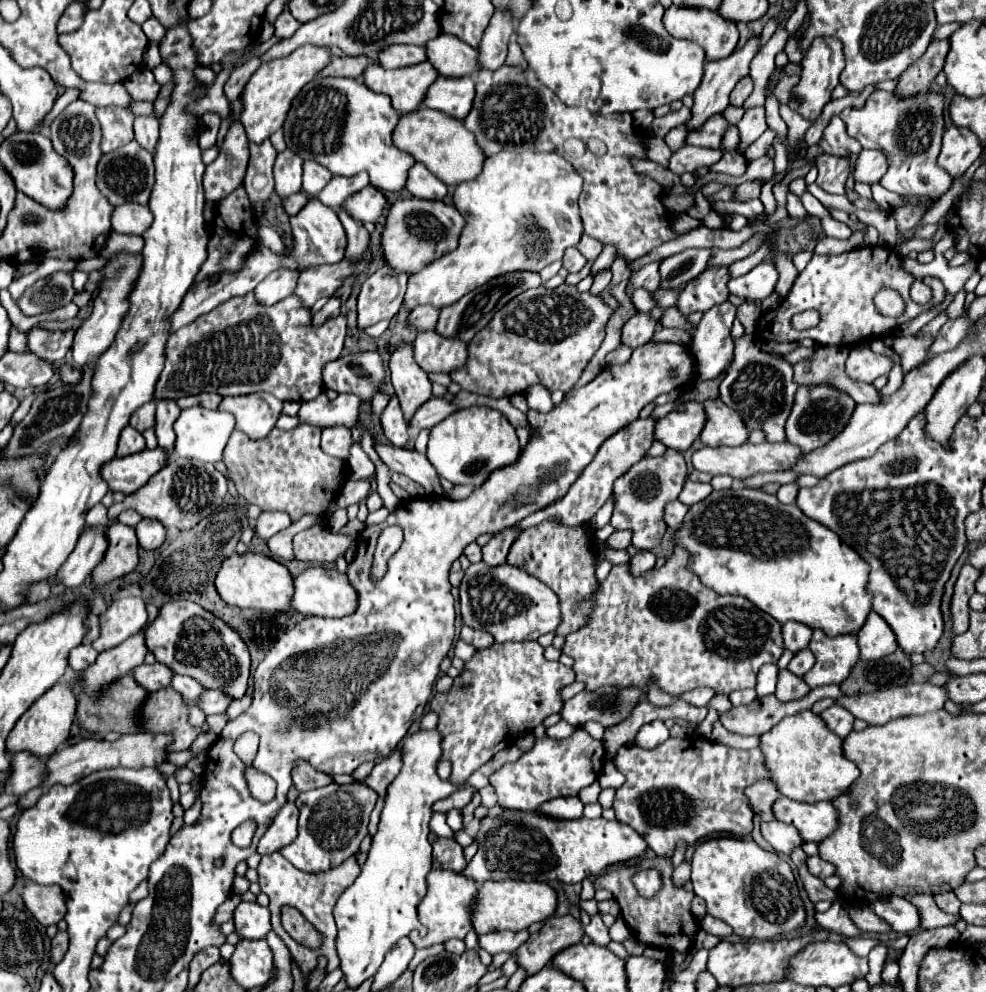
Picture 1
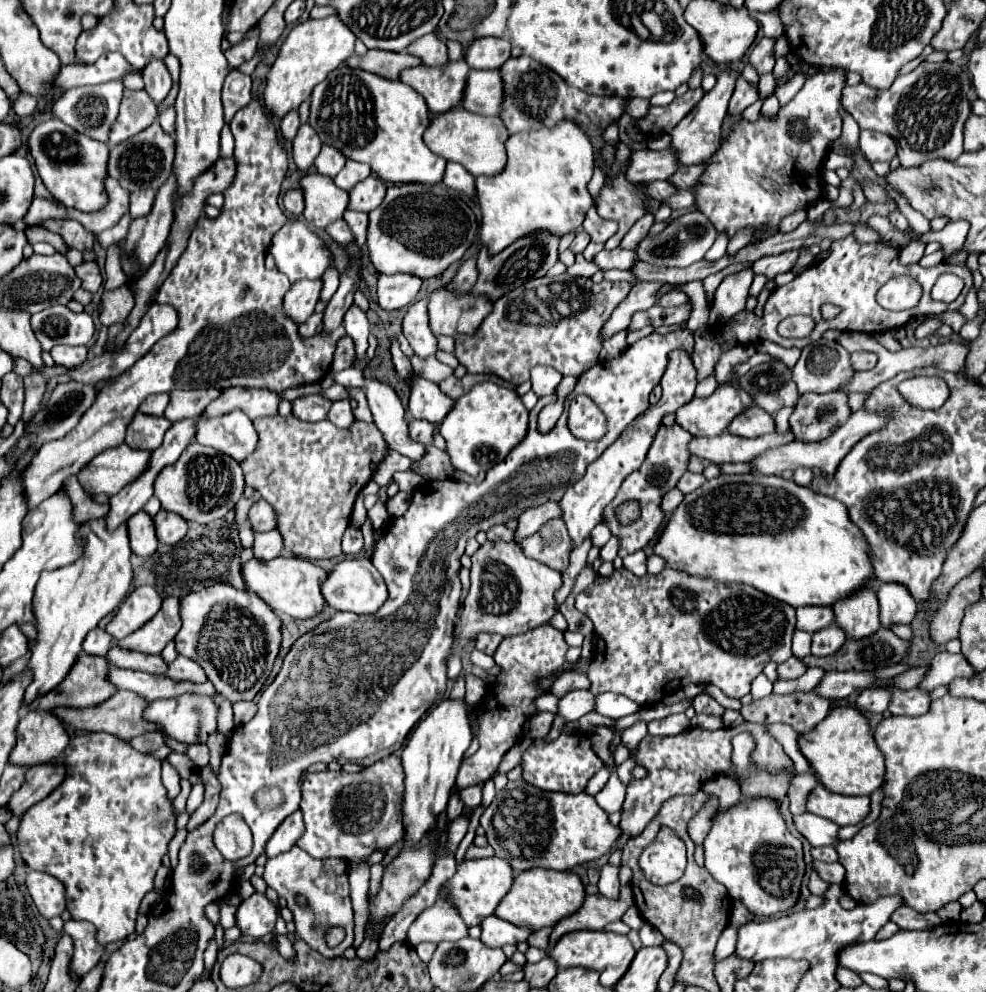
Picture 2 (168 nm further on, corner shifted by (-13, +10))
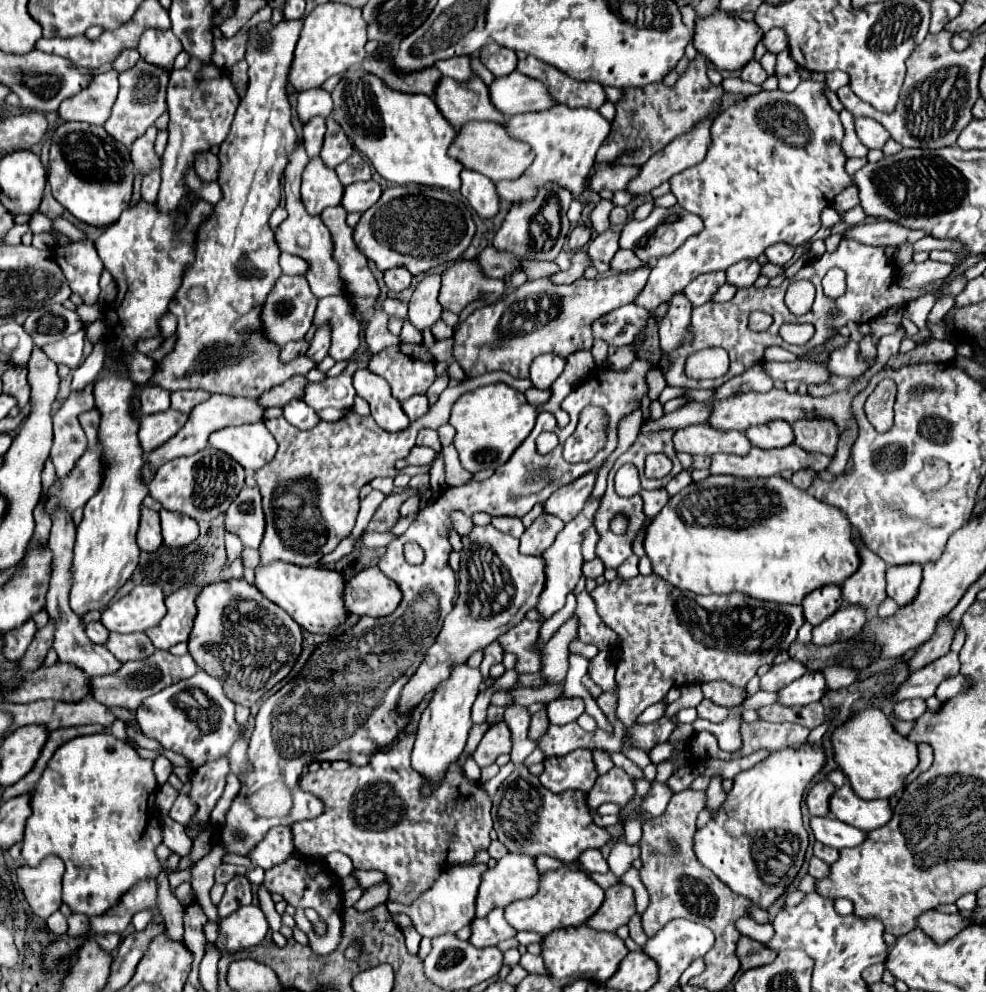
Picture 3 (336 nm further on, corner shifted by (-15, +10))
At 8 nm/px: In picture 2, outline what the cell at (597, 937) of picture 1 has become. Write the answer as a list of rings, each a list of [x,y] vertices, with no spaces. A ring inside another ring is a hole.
[[[605,865],[601,869],[601,879],[599,879],[599,893],[605,895],[607,899],[617,899],[619,897],[619,879],[617,879],[619,867]]]

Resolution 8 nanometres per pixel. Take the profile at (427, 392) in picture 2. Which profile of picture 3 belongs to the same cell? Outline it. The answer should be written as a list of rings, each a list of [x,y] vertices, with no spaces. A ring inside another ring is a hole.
[[[419,395],[419,397],[409,397],[407,401],[403,401],[403,411],[407,413],[407,417],[411,421],[423,417],[427,411],[429,411],[429,403],[427,403],[427,397],[425,395]]]

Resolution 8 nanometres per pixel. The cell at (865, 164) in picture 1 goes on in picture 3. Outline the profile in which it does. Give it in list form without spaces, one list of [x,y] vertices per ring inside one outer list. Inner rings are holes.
[[[855,117],[855,133],[867,149],[883,149],[885,141],[889,139],[887,129],[869,117]]]

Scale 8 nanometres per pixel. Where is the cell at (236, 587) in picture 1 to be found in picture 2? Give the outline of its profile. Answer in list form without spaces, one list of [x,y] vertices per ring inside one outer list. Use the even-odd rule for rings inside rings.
[[[275,557],[271,561],[251,559],[243,565],[241,577],[247,585],[247,589],[255,595],[259,595],[275,613],[285,613],[295,619],[307,619],[319,613],[325,605],[325,599],[321,597],[321,581],[325,579],[325,571],[317,567],[315,563],[301,559],[301,557]]]

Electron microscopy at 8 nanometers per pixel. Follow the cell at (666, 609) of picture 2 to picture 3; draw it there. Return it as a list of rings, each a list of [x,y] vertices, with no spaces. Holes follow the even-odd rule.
[[[655,573],[647,577],[637,575],[631,581],[613,579],[611,583],[599,585],[591,595],[603,621],[621,637],[617,651],[623,655],[623,661],[617,661],[615,679],[619,685],[617,717],[621,717],[625,725],[633,725],[649,705],[663,701],[671,687],[715,679],[727,681],[735,687],[745,687],[761,665],[773,663],[781,651],[789,649],[797,637],[797,629],[805,621],[801,605],[771,605],[765,601],[751,601],[751,597],[739,597],[739,593],[731,593],[731,597],[703,597],[675,589],[665,581],[659,581]]]

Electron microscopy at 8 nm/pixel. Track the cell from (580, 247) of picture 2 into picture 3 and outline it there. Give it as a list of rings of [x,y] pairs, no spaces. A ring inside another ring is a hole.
[[[577,225],[573,227],[573,231],[567,237],[567,245],[571,251],[579,251],[583,249],[587,243],[591,241],[591,229],[587,225]]]

